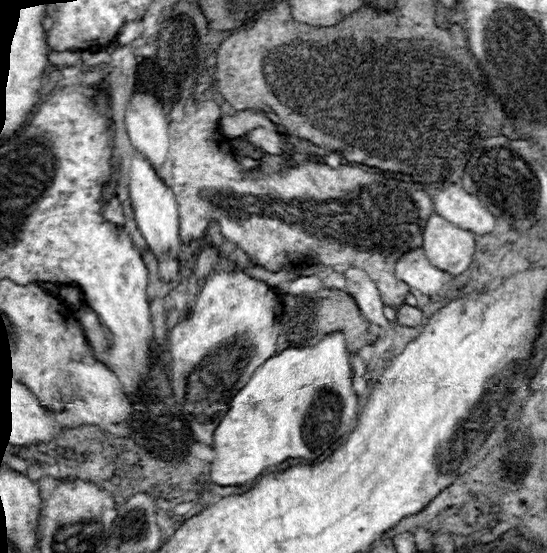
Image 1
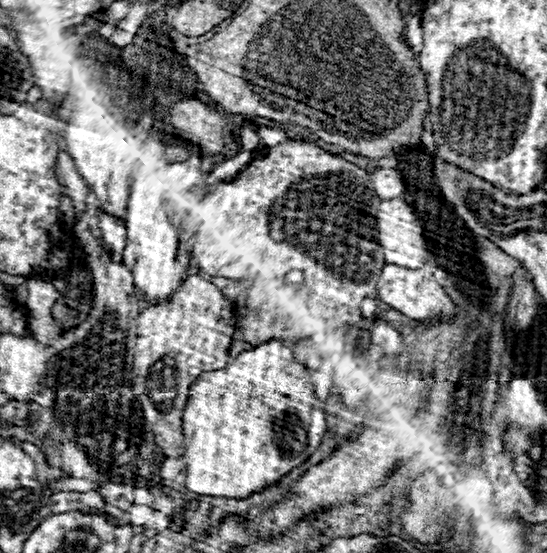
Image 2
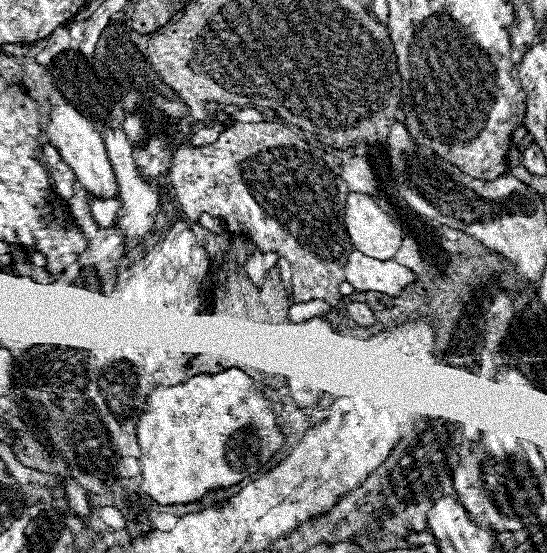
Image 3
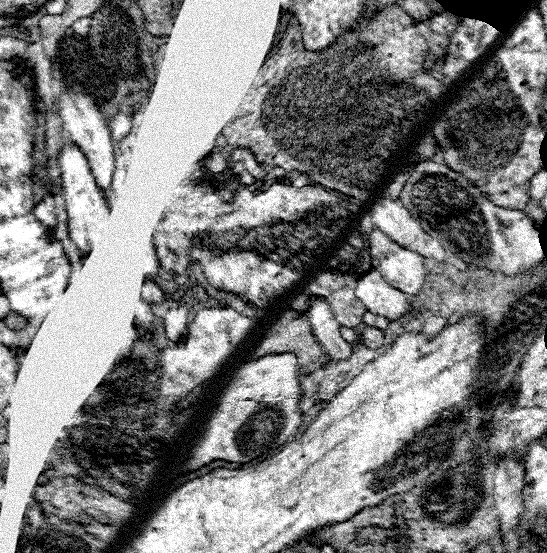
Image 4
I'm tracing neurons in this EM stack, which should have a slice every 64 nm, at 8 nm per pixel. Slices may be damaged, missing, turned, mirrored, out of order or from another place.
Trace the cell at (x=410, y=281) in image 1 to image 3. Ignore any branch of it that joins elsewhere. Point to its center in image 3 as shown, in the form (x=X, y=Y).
(x=366, y=274)

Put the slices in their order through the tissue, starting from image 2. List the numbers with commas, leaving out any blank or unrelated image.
2, 3, 4, 1

